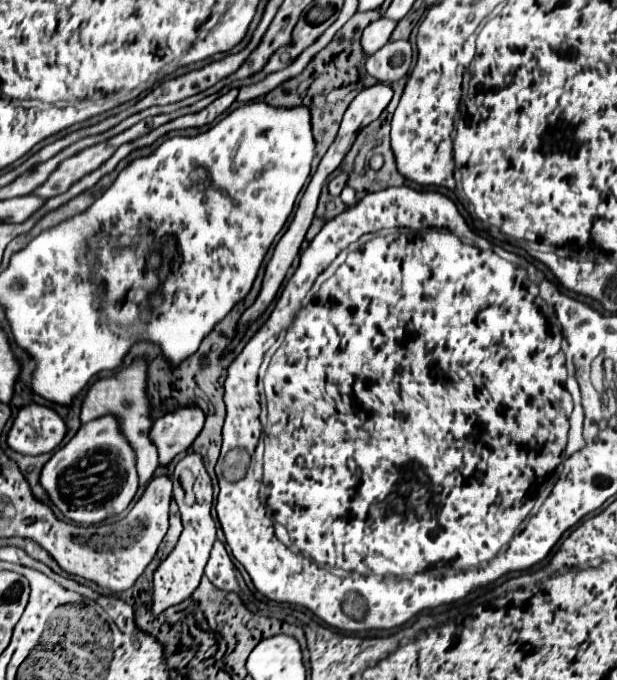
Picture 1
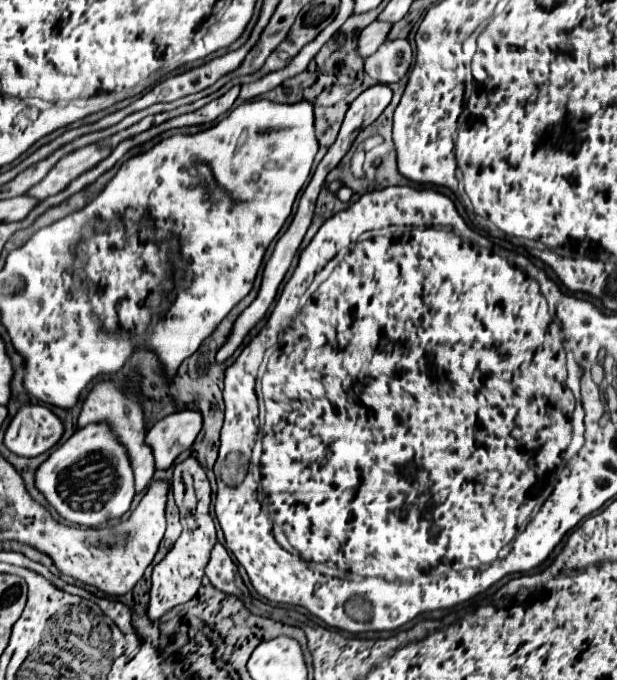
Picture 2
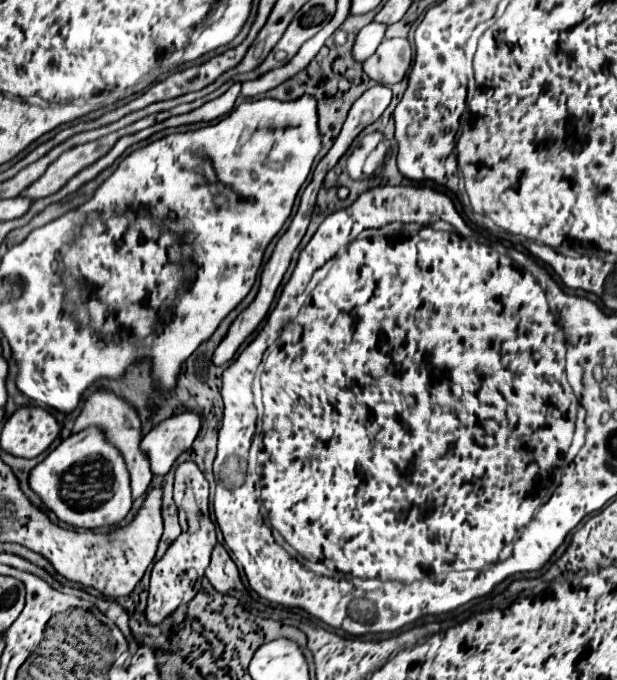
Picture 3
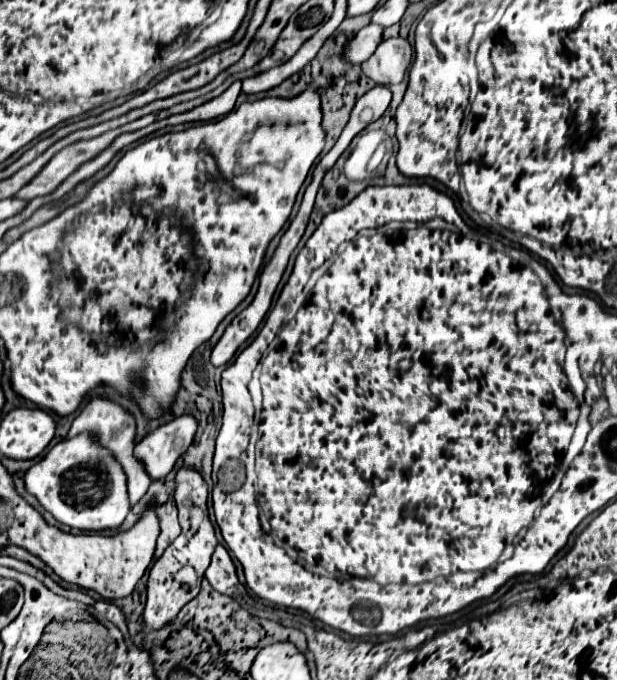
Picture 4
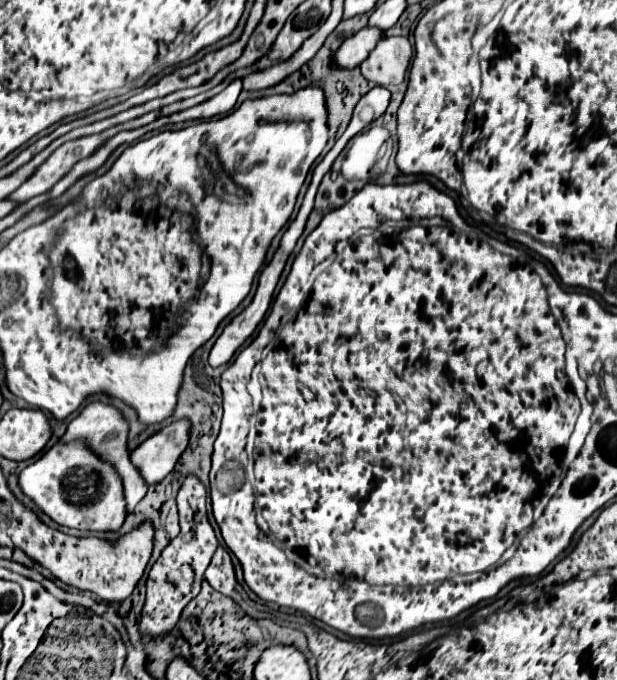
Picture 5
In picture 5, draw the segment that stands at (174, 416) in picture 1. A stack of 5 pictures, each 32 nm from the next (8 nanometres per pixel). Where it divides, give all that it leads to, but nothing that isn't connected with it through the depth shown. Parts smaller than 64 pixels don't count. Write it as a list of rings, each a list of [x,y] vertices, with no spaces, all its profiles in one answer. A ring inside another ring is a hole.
[[[182,418],[164,426],[162,430],[158,430],[150,438],[146,438],[140,446],[134,448],[132,462],[148,484],[164,480],[174,470],[174,464],[188,446],[190,432],[192,432],[190,420]]]

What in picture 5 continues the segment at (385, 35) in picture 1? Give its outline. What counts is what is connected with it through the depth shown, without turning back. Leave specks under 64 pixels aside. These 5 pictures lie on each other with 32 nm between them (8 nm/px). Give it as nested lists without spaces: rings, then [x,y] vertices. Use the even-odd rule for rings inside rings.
[[[372,26],[362,28],[358,34],[344,40],[340,50],[336,52],[336,64],[340,64],[342,68],[360,66],[372,52],[372,48],[376,48],[380,36],[382,36],[380,28],[372,28]]]

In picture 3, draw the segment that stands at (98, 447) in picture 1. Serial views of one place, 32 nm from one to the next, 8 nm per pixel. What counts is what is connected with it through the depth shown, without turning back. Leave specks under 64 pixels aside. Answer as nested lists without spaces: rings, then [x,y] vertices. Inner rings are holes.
[[[84,428],[60,442],[60,446],[32,470],[30,486],[62,522],[68,522],[74,528],[94,530],[118,524],[132,506],[126,462],[102,428]]]

